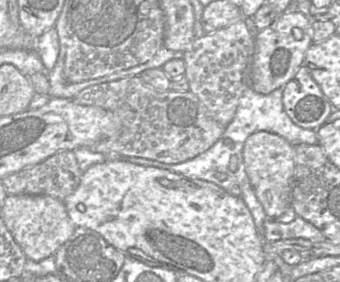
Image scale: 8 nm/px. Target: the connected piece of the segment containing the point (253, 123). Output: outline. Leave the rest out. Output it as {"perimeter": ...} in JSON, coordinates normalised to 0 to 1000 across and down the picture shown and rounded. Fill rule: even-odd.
{"perimeter":[[[826,305],[797,330],[776,337],[750,326],[741,312],[726,312],[703,355],[703,369],[685,422],[662,450],[659,472],[647,493],[641,493],[638,504],[603,539],[541,574],[485,582],[459,567],[418,557],[362,553],[350,543],[324,543],[312,553],[318,553],[318,567],[362,567],[406,585],[491,599],[550,628],[571,628],[582,635],[597,631],[621,638],[624,645],[626,628],[621,628],[621,621],[635,621],[644,638],[662,638],[668,628],[682,631],[697,645],[709,670],[709,702],[729,734],[756,816],[774,833],[776,791],[788,770],[779,759],[779,748],[759,709],[721,606],[712,539],[724,493],[747,468],[785,465],[832,486],[862,518],[888,507],[912,514],[935,511],[935,489],[926,461],[897,457],[865,440],[841,404],[829,362],[832,316],[835,305]],[[641,599],[653,599],[656,613]]]}

